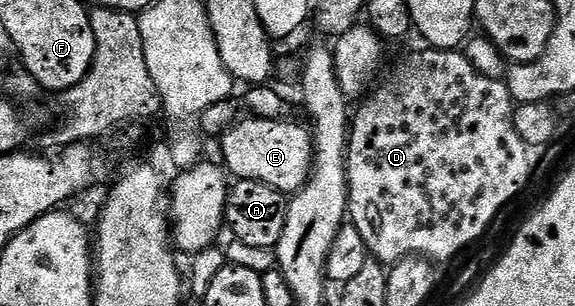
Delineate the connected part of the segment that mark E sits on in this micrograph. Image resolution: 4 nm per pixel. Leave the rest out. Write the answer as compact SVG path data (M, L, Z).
M241 117L222 135L223 165L227 173L233 179L261 182L282 195L295 196L307 184L308 175L312 172L314 138L309 127L307 130L296 122L288 122L289 120L247 117Z

